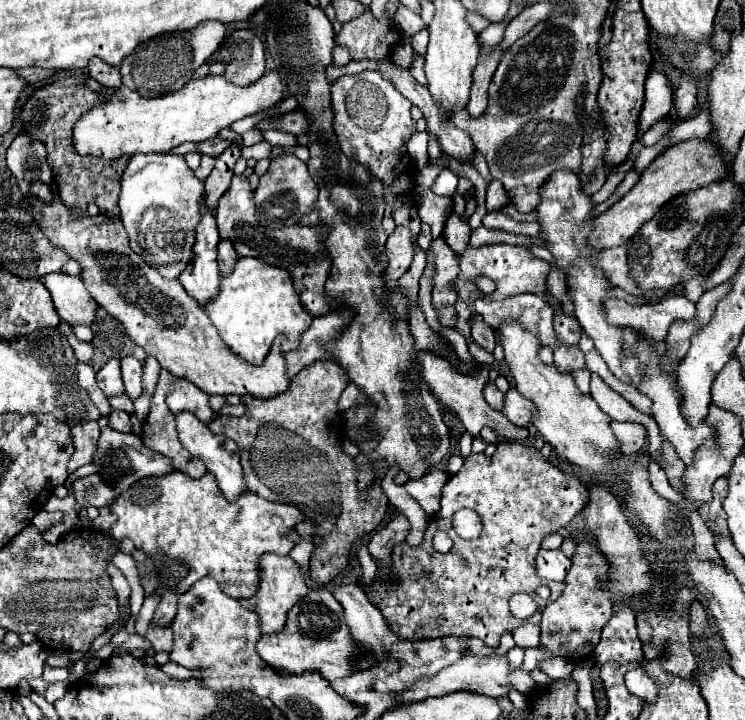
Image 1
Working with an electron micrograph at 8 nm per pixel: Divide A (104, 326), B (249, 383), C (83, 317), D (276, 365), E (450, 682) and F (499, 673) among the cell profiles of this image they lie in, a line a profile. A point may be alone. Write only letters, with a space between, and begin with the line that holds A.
A
B D
C
E F

